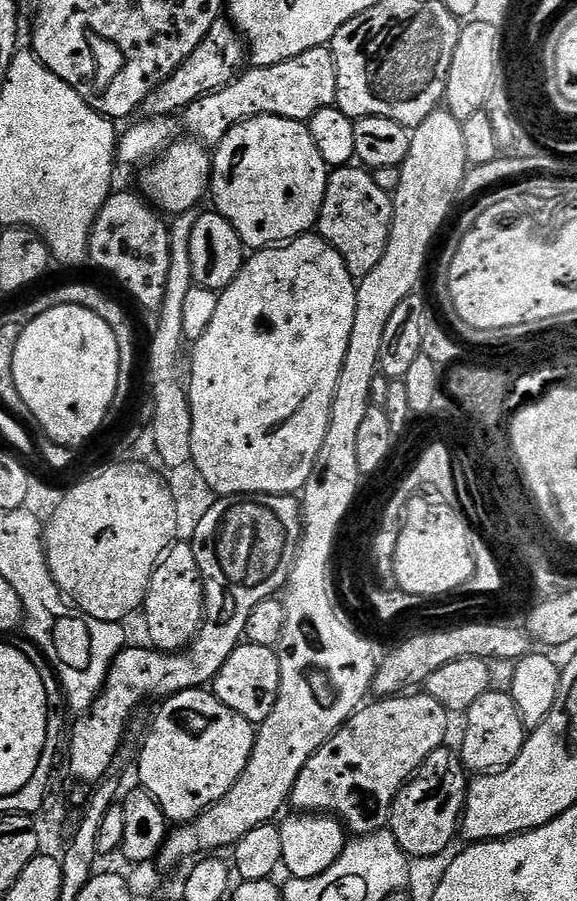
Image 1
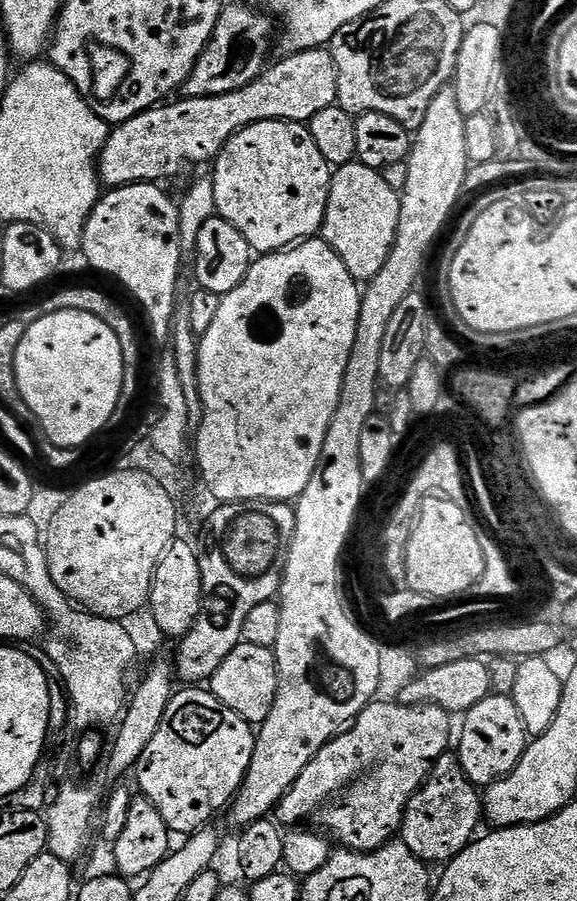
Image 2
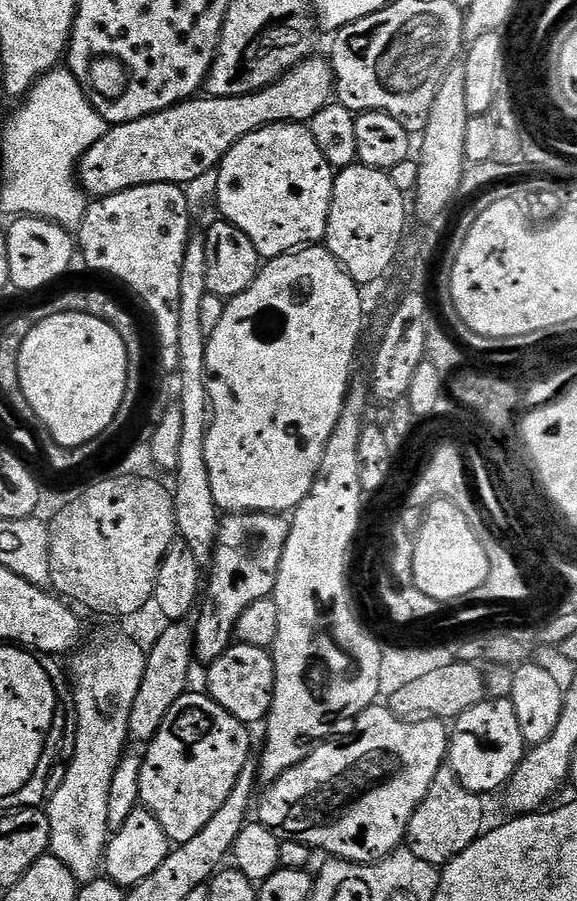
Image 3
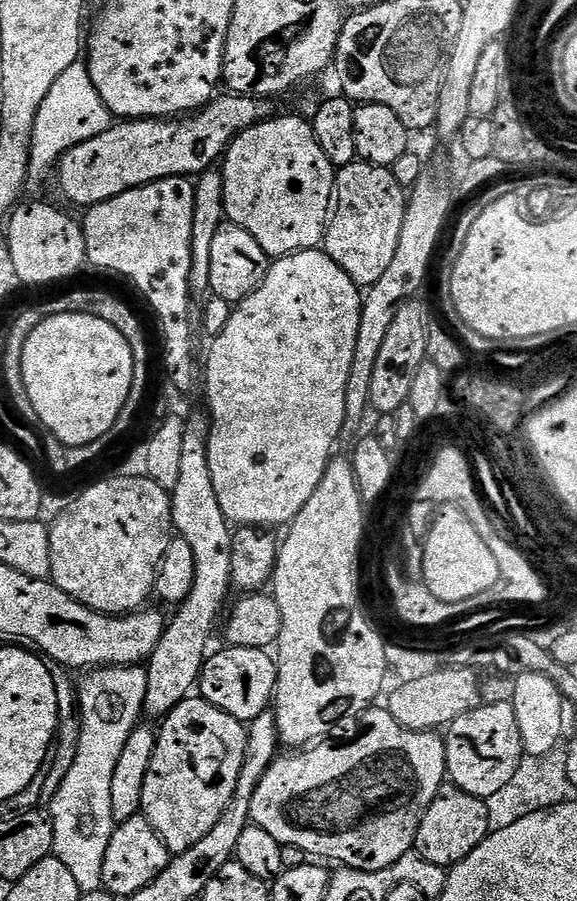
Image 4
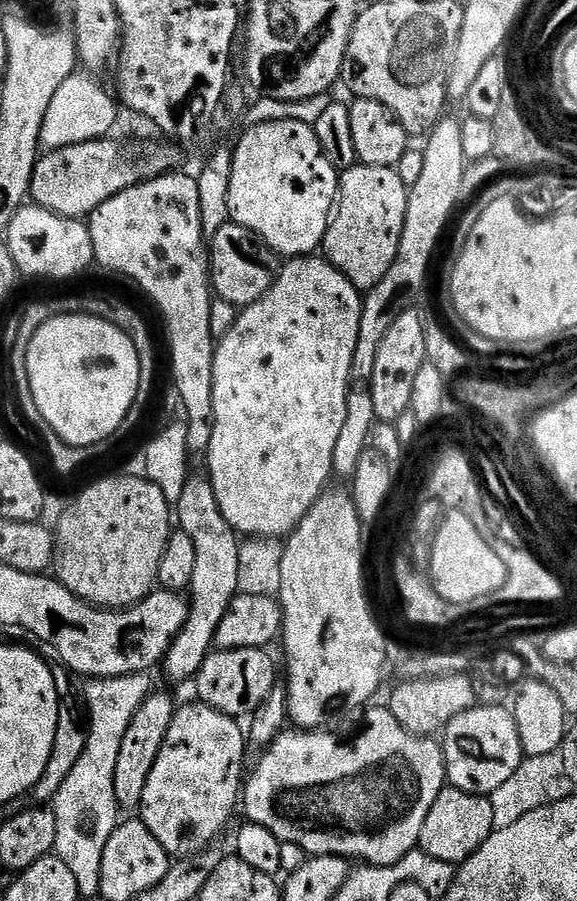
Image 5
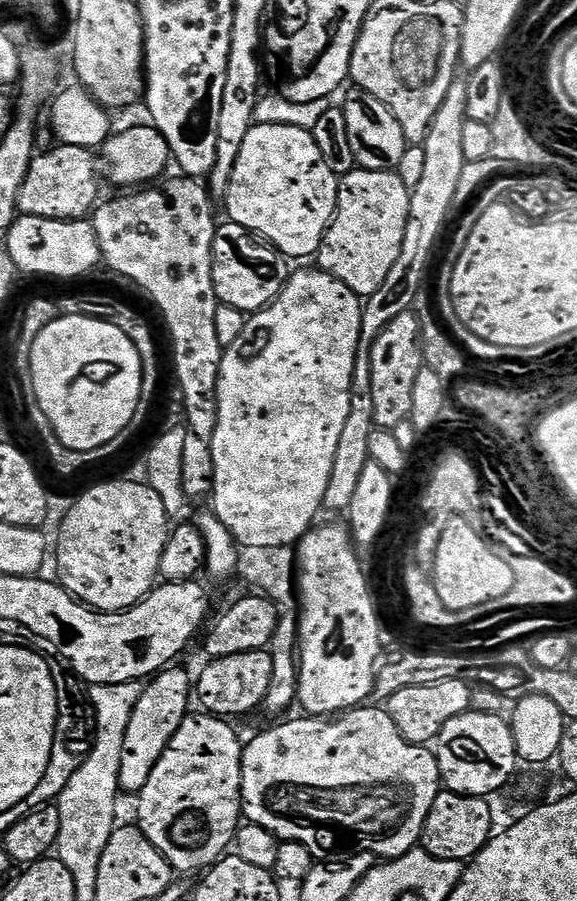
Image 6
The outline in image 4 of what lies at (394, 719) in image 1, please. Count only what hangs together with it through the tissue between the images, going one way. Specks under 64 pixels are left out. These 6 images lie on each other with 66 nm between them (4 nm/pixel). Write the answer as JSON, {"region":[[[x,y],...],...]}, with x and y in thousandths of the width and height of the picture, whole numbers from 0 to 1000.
{"region":[[[666,784],[640,785],[627,798],[631,814],[605,826],[548,824],[525,832],[480,838],[440,877],[435,913],[461,921],[487,939],[515,941],[536,951],[563,950],[598,963],[653,968],[716,945],[731,903],[771,873],[776,851],[768,816],[704,810]]]}

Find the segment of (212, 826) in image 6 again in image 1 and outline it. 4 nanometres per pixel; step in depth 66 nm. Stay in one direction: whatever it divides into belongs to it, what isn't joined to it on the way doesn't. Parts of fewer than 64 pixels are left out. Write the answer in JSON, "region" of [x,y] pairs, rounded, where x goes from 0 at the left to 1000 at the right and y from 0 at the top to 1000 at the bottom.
{"region":[[[354,764],[303,768],[279,781],[243,830],[239,870],[272,888],[293,912],[329,915],[412,868],[426,846],[433,846],[444,808]]]}

